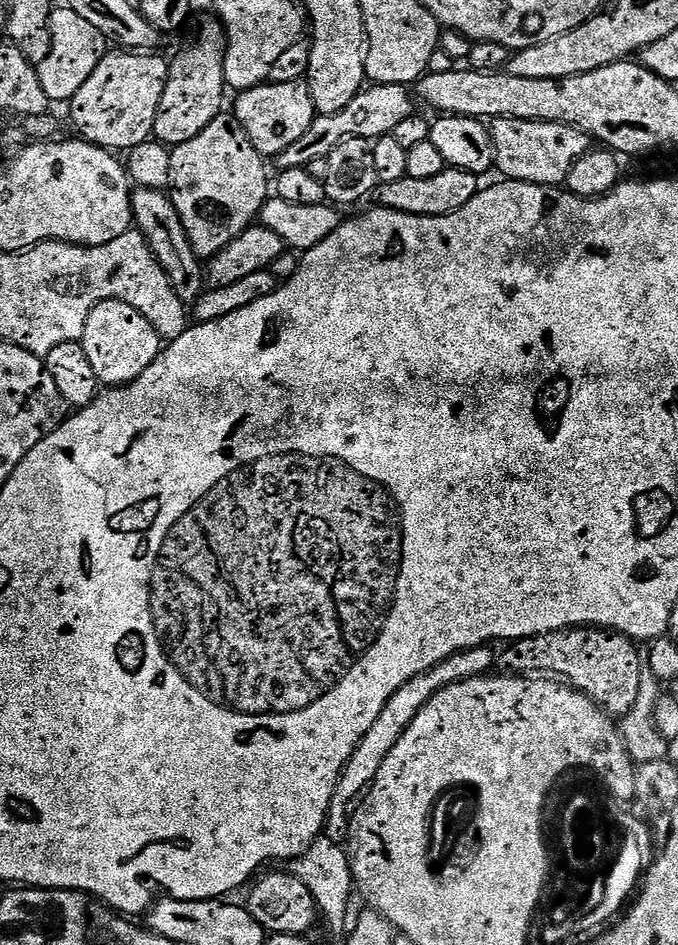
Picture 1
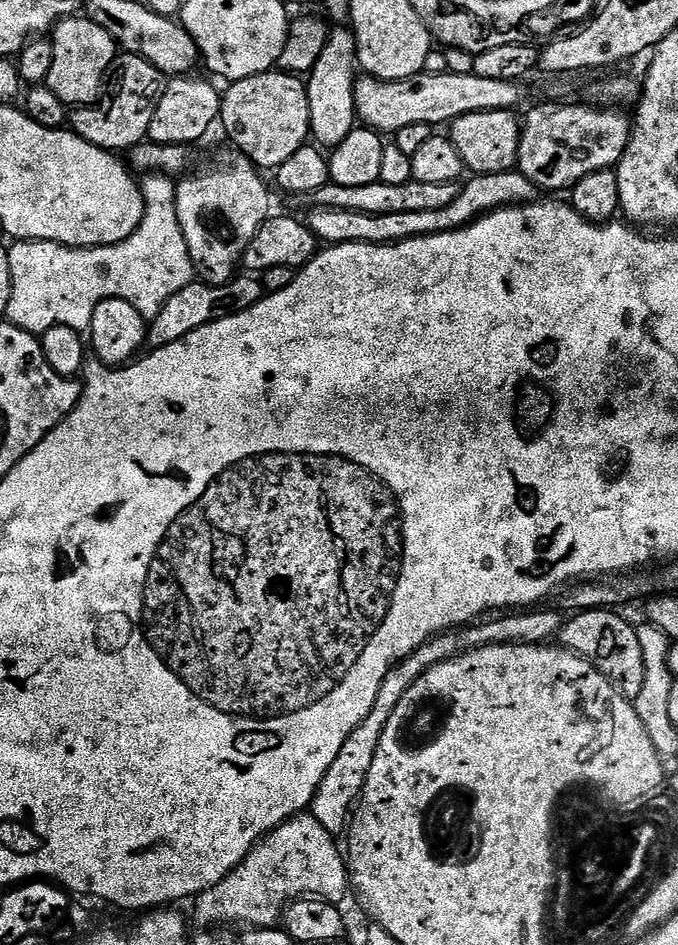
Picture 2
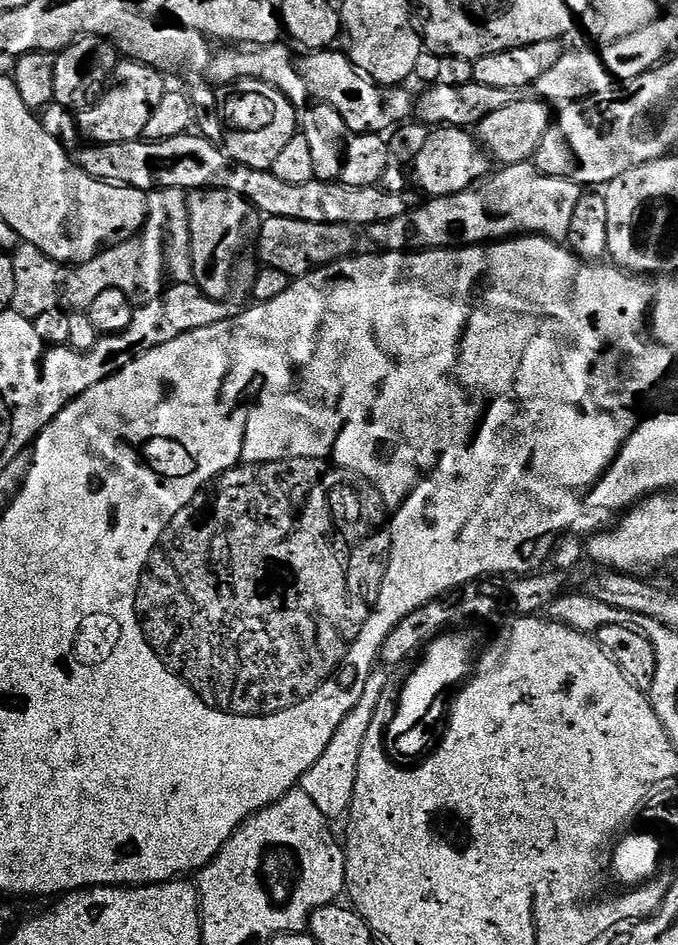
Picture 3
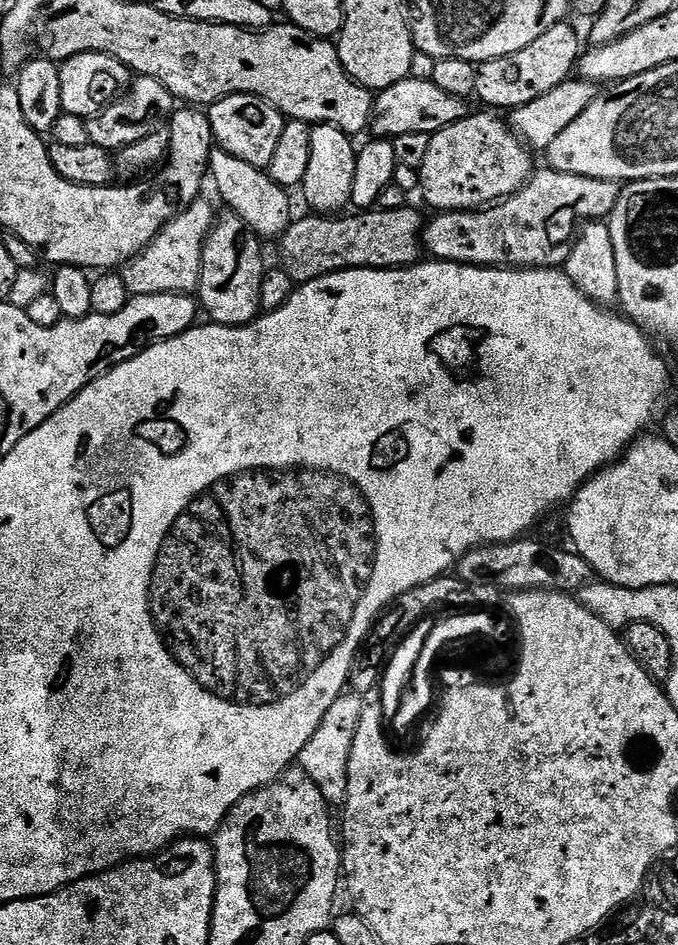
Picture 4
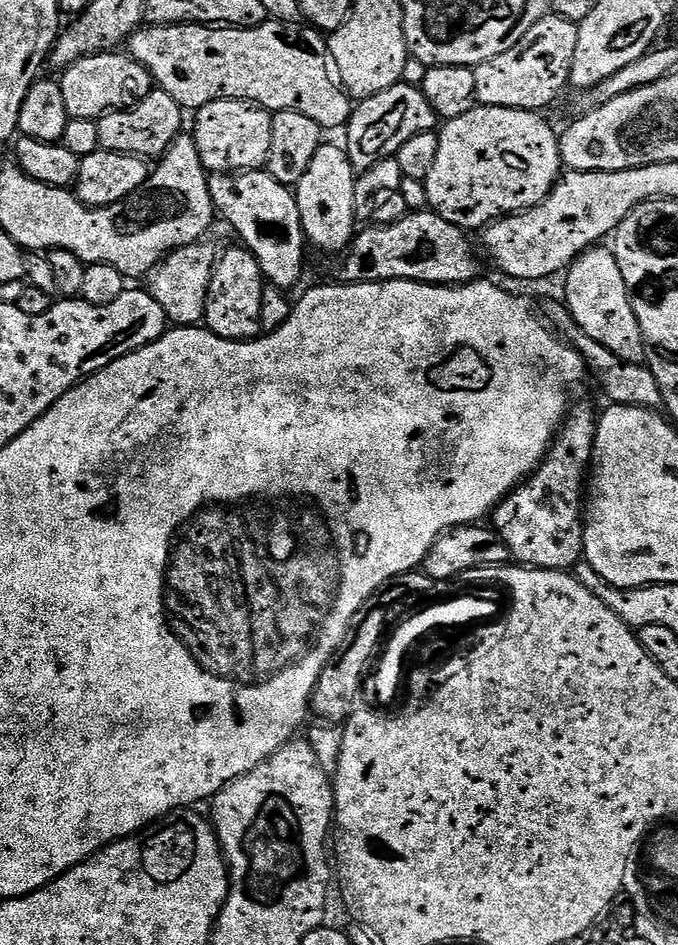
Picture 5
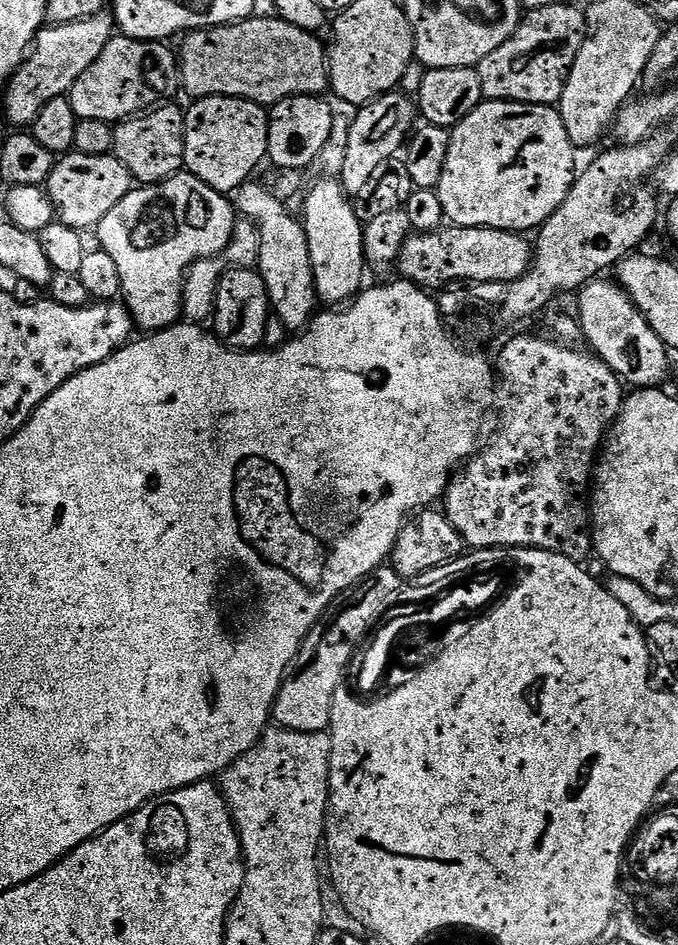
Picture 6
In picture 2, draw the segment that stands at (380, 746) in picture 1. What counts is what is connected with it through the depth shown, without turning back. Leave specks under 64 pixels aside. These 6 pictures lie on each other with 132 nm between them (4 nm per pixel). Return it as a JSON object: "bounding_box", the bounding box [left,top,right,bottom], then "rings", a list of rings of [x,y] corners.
{"bounding_box":[310,610,565,837],"rings":[[[540,610],[500,614],[497,615],[500,616],[497,620],[485,619],[471,626],[461,626],[455,630],[442,632],[426,641],[406,659],[397,660],[395,666],[386,674],[386,678],[382,678],[382,687],[378,690],[378,698],[374,698],[374,706],[370,706],[370,714],[366,714],[362,726],[358,726],[358,730],[354,730],[354,734],[346,738],[342,750],[338,750],[338,758],[334,758],[330,770],[326,770],[326,778],[322,778],[310,805],[311,816],[318,818],[318,822],[326,826],[331,836],[339,837],[349,827],[350,813],[359,801],[360,791],[363,790],[366,782],[366,774],[370,770],[370,762],[374,762],[374,754],[382,738],[382,730],[386,730],[386,722],[390,722],[390,714],[394,714],[394,706],[402,702],[402,694],[406,694],[406,690],[410,690],[410,686],[414,686],[414,682],[418,682],[418,678],[422,678],[422,674],[430,670],[430,666],[443,660],[452,660],[475,648],[485,648],[491,644],[548,644],[553,641],[564,625],[565,617],[556,610],[536,611]]]}

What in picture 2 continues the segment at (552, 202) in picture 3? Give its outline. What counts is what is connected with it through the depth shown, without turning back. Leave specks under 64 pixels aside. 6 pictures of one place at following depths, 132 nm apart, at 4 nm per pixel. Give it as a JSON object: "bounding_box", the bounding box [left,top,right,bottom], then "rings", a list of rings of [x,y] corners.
{"bounding_box":[306,170,538,246],"rings":[[[519,170],[503,172],[502,174],[486,174],[485,176],[473,175],[471,179],[472,181],[468,185],[465,183],[461,187],[458,198],[454,198],[454,202],[450,202],[450,206],[442,206],[442,210],[414,210],[410,214],[362,214],[354,210],[316,206],[313,207],[313,212],[306,217],[306,223],[309,230],[316,235],[317,241],[328,246],[333,244],[397,244],[410,238],[422,238],[430,234],[442,234],[465,228],[466,225],[473,224],[475,220],[483,216],[485,212],[495,212],[498,208],[531,204],[538,196],[536,185],[530,183]]]}

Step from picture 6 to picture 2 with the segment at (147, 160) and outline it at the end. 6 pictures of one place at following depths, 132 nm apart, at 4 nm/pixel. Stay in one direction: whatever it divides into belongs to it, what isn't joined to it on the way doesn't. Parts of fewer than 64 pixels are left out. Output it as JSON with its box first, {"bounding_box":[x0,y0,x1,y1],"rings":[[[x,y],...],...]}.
{"bounding_box":[71,55,165,154],"rings":[[[117,55],[114,63],[108,68],[99,100],[91,106],[77,107],[71,113],[71,131],[77,132],[86,142],[106,148],[113,154],[123,153],[123,148],[131,150],[136,145],[145,143],[150,122],[154,118],[154,110],[165,87],[164,73],[159,72],[150,62],[146,62],[146,58]]]}

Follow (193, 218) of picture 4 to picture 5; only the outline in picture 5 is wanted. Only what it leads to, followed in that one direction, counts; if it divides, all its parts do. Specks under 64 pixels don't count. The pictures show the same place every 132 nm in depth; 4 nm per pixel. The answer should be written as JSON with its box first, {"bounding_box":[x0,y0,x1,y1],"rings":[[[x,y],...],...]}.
{"bounding_box":[146,238,218,326],"rings":[[[205,238],[199,244],[191,244],[185,248],[177,248],[169,256],[161,260],[157,268],[153,268],[146,277],[146,290],[162,306],[162,310],[168,313],[169,321],[176,326],[196,326],[203,321],[206,310],[206,298],[210,290],[212,274],[216,271],[216,261],[218,259],[218,247],[212,238]]]}

